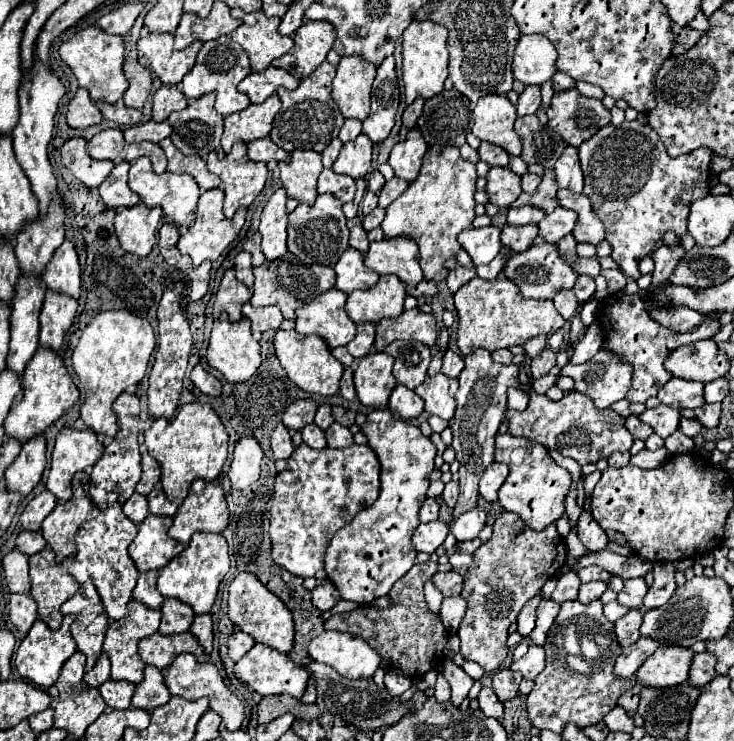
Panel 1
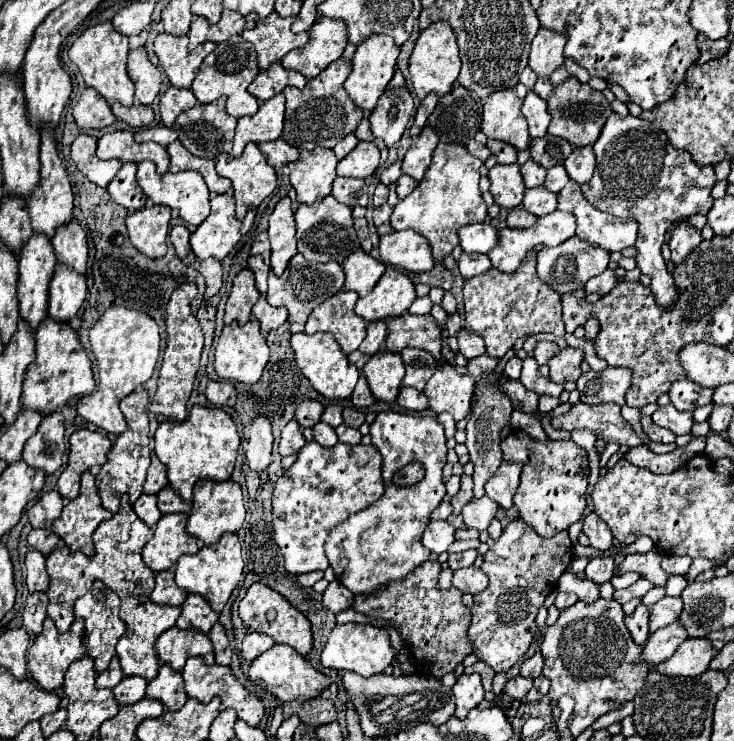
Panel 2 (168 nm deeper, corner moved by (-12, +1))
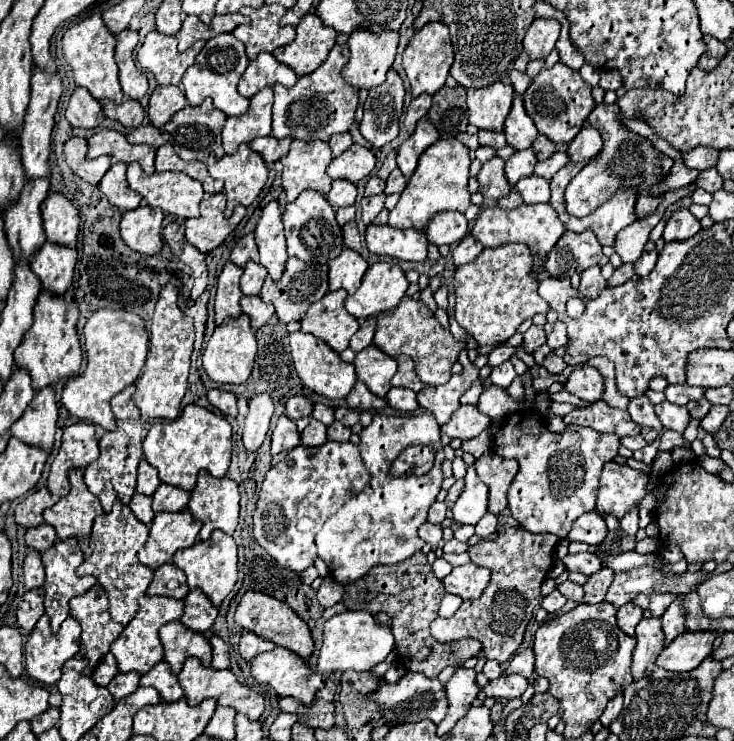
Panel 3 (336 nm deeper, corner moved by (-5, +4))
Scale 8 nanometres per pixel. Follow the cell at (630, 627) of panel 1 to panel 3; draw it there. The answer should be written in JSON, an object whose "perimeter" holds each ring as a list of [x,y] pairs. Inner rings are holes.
{"perimeter":[[[625,604],[617,610],[617,624],[627,636],[635,636],[635,626],[641,622],[643,610],[637,604]]]}

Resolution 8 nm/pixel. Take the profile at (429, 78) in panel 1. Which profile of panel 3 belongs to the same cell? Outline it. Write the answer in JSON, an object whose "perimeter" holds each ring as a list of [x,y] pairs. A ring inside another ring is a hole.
{"perimeter":[[[429,22],[421,30],[417,30],[403,50],[403,70],[409,78],[411,92],[417,98],[419,94],[435,94],[445,86],[449,76],[449,68],[453,64],[453,48],[449,40],[449,28],[443,22]]]}

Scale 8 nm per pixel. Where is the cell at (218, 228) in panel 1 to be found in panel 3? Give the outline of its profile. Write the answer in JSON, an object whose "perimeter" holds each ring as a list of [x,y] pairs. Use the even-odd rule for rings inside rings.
{"perimeter":[[[225,194],[205,196],[201,202],[201,216],[189,218],[185,222],[185,238],[199,252],[207,254],[215,250],[233,232],[233,228],[243,218],[243,208],[237,206],[231,218],[225,218]]]}

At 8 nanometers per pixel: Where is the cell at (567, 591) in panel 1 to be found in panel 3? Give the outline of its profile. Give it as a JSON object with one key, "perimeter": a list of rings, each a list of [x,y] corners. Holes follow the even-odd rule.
{"perimeter":[[[553,590],[551,594],[547,594],[547,596],[541,600],[541,608],[543,608],[545,612],[557,612],[557,610],[563,608],[565,602],[567,602],[565,596],[563,596],[559,590]]]}

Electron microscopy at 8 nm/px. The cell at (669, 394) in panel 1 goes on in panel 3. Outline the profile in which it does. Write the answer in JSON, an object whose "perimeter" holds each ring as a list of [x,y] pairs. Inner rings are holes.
{"perimeter":[[[669,384],[665,388],[665,396],[669,402],[677,404],[677,406],[685,406],[691,400],[697,400],[705,394],[705,388],[693,388],[687,384]]]}

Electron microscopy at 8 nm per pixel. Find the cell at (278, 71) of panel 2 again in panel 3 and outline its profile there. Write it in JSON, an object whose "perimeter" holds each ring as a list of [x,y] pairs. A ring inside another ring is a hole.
{"perimeter":[[[261,52],[255,60],[249,62],[247,70],[243,72],[243,76],[239,80],[237,90],[239,90],[241,96],[251,98],[265,86],[273,86],[273,84],[293,86],[295,82],[297,82],[297,76],[295,76],[295,72],[291,68],[277,62],[273,58],[273,54]]]}

